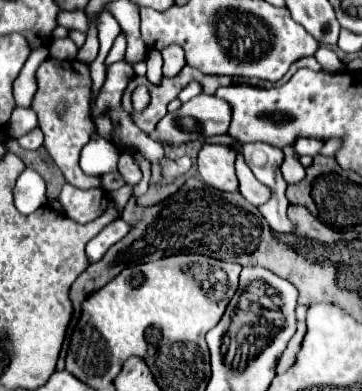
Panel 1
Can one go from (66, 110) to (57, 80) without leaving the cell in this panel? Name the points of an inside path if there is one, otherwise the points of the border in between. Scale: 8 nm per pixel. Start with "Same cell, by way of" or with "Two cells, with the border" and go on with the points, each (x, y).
Same cell, by way of (62, 96)

